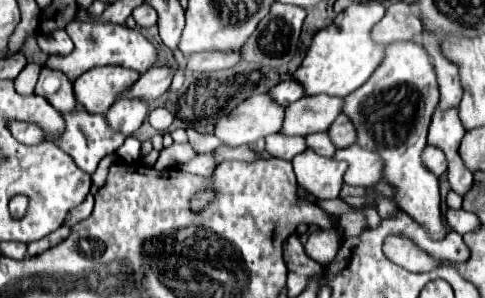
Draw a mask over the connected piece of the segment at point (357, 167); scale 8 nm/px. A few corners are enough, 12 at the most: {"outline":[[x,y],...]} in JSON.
{"outline":[[359,144],[337,150],[345,160],[345,184],[373,186],[383,162]]}

